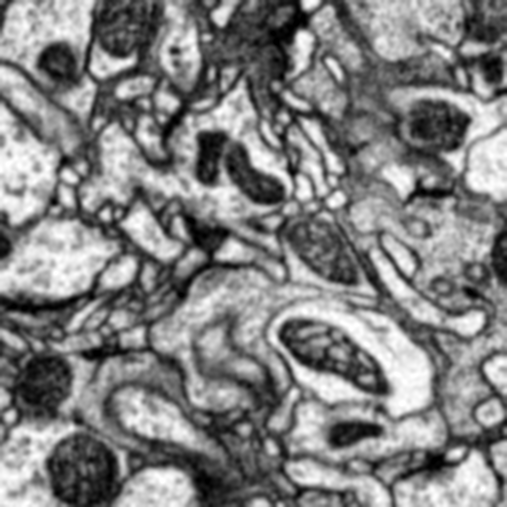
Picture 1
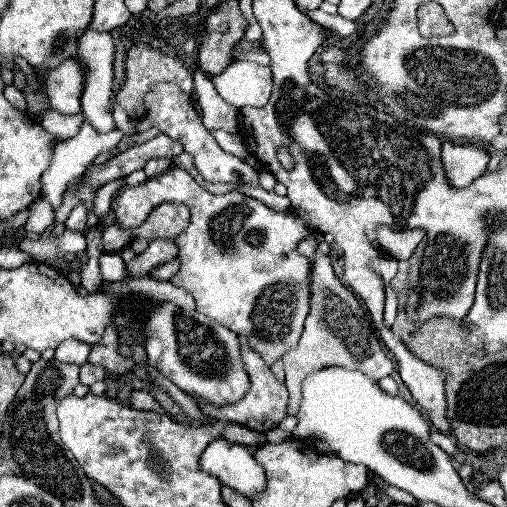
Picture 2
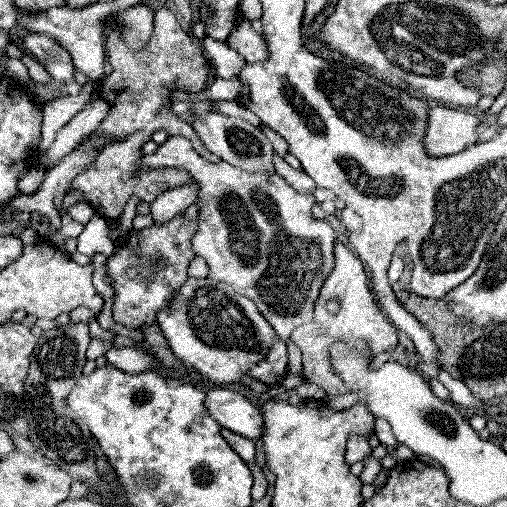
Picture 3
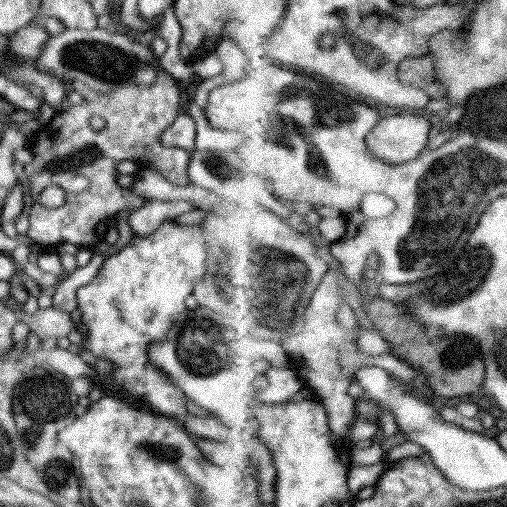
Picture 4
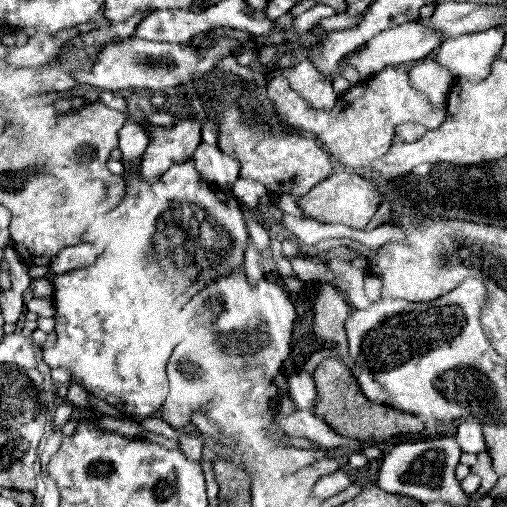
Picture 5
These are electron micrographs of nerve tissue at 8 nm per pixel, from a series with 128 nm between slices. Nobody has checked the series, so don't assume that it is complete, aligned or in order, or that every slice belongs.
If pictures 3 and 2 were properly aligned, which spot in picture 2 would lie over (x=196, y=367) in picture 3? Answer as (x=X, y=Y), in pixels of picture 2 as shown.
(x=184, y=403)

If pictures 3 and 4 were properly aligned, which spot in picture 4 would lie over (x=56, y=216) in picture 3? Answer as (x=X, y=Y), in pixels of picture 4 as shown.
(x=35, y=250)

